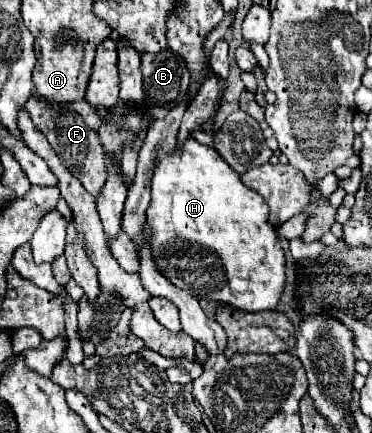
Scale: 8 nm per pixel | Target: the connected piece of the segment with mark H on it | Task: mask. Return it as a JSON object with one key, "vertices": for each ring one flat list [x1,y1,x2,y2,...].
{"vertices":[[189,139,183,153,169,153,159,157,159,165,151,177,151,205,147,221,155,235,151,249,155,263,167,279,189,291,197,299,219,301,239,311,259,313,275,309,285,289,285,253,277,239,275,227,269,223,269,207,257,191,243,185,239,175,221,159,221,155,207,145]]}

